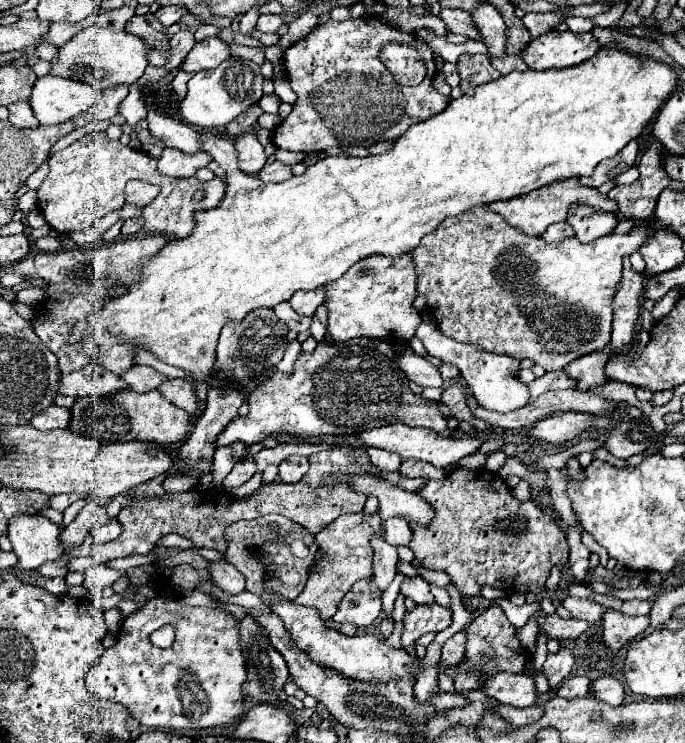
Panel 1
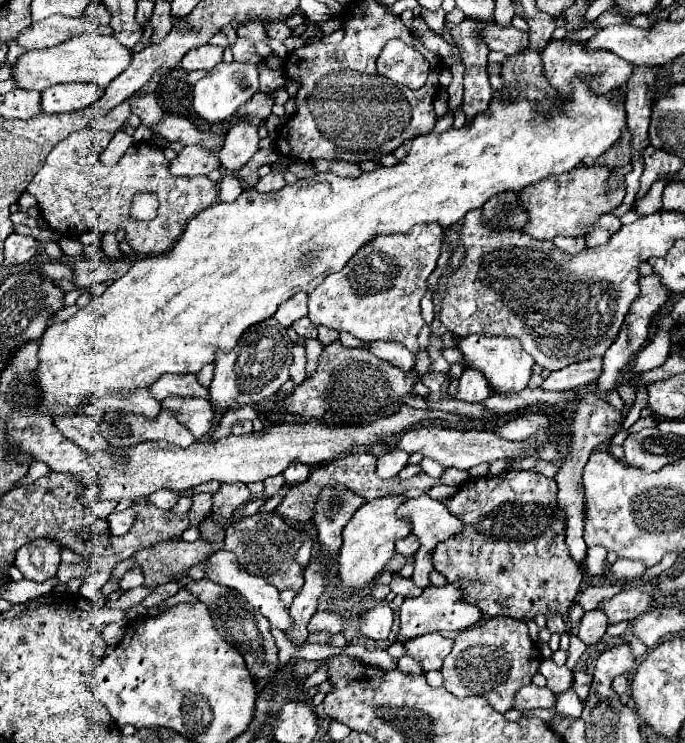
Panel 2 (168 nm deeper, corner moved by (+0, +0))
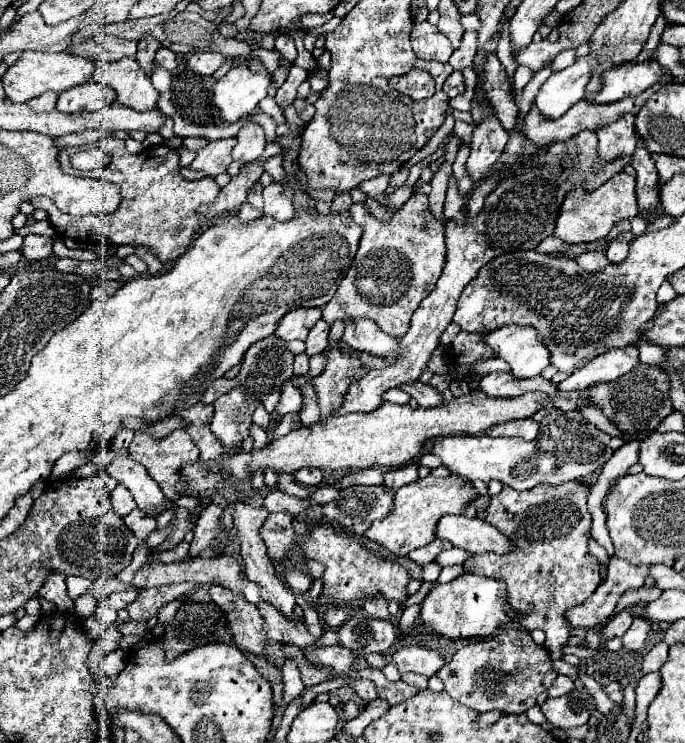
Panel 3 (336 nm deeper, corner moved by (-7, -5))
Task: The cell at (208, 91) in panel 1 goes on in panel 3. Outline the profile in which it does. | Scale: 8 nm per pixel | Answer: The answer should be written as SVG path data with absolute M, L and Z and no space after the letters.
M234 66L214 84L214 104L222 120L236 122L250 116L258 102L266 96L270 76L264 72L250 72L246 66Z

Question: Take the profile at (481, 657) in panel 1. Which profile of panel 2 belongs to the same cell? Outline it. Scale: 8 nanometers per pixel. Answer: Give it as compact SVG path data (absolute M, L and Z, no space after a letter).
M493 617L471 625L455 637L453 649L441 667L443 687L455 697L485 697L495 711L507 713L515 709L515 693L529 685L531 677L539 671L541 659L539 647L535 647L527 633L527 623L509 617Z

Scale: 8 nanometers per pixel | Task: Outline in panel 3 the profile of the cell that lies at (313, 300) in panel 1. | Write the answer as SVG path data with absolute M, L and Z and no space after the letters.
M296 308L292 312L288 312L278 328L276 328L276 336L288 340L306 340L308 330L320 320L320 310L318 308Z

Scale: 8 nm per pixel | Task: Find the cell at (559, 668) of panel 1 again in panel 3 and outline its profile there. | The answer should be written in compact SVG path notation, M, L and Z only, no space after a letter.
M560 674L560 676L552 682L552 686L550 686L550 690L548 690L548 696L564 696L564 694L568 694L568 692L572 692L572 690L574 690L572 678Z

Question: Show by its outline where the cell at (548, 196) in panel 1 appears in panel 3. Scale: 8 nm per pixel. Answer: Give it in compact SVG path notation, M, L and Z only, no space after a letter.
M620 172L596 190L572 190L572 194L568 194L568 198L564 198L562 202L556 228L554 228L554 236L564 242L572 242L572 244L594 242L594 240L606 238L618 220L634 218L638 214L634 186L636 186L634 176Z

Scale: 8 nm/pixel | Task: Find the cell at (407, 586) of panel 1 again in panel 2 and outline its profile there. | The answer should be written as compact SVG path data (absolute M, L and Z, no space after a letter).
M393 573L391 591L393 591L395 595L403 595L403 597L417 597L417 595L421 595L423 589L419 589L411 579L405 579L405 577L401 577L399 573Z

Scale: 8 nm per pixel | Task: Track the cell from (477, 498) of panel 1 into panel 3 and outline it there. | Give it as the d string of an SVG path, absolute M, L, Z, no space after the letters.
M568 482L560 486L534 486L532 490L518 492L510 486L504 486L498 496L492 496L484 522L496 526L500 532L508 534L520 550L512 550L512 554L472 554L462 566L468 574L488 576L494 580L502 580L506 584L506 600L510 610L516 614L512 618L514 624L518 624L522 630L542 630L546 634L544 648L548 650L552 660L558 660L562 656L562 646L570 638L570 622L566 618L566 612L578 604L584 604L600 586L600 564L594 556L588 552L586 534L590 532L592 516L586 508L590 488L580 482Z

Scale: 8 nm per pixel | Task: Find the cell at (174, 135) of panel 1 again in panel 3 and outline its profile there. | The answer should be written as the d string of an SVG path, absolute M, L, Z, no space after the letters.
M122 58L114 64L98 62L94 80L112 86L122 106L138 112L158 108L160 92L152 86L150 76L142 70L136 58Z

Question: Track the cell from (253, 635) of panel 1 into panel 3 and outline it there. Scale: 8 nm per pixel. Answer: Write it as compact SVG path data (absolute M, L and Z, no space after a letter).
M212 586L210 598L220 606L220 610L224 610L234 644L244 652L266 656L268 638L264 634L264 618L262 614L258 614L260 610L242 594L234 594L232 590L222 586Z

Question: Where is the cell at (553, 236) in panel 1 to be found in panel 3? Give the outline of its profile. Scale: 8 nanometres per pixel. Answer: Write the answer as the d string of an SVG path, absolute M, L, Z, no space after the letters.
M586 252L576 258L576 262L586 270L586 272L600 272L608 262L604 252Z

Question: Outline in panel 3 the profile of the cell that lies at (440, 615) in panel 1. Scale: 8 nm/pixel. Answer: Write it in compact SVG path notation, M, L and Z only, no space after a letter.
M462 574L448 584L436 584L420 604L420 620L426 626L426 630L430 630L432 634L438 634L438 636L446 636L446 638L460 638L460 640L462 638L488 638L498 628L506 626L512 618L514 616L506 604L504 582L494 580L494 578L476 576L476 574Z

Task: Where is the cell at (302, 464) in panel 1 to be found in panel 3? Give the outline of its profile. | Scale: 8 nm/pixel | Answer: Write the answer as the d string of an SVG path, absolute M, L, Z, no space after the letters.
M302 468L296 474L292 474L292 478L302 484L302 486L318 486L322 482L322 472L316 468Z

